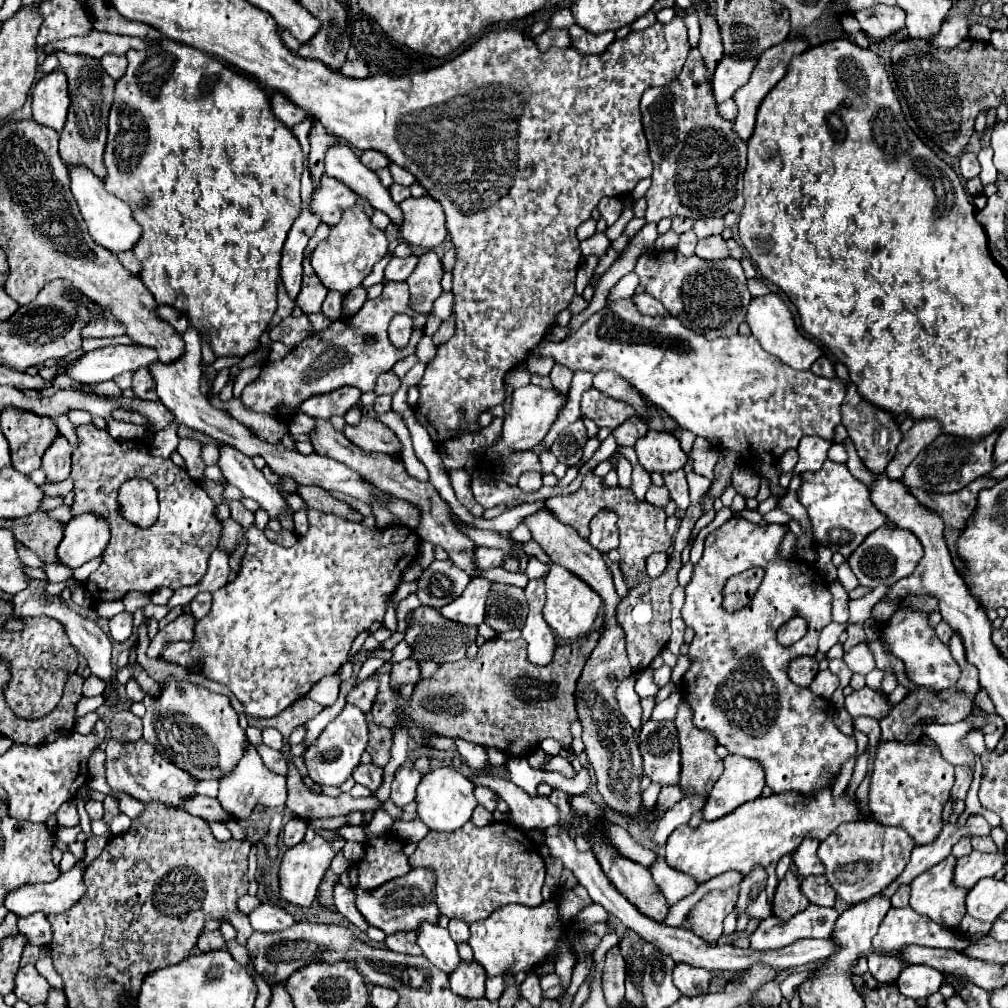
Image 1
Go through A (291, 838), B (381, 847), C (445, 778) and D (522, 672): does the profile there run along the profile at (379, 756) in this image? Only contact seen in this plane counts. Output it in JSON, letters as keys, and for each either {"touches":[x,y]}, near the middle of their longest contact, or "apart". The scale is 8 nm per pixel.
{"A":"apart","B":"apart","C":"apart","D":{"touches":[381,725]}}

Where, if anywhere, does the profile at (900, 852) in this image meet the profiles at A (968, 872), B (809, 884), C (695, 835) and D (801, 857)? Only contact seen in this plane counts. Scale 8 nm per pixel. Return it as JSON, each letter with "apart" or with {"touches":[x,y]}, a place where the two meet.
{"A":"apart","B":{"touches":[830,884]},"C":{"touches":[840,824]},"D":{"touches":[819,858]}}

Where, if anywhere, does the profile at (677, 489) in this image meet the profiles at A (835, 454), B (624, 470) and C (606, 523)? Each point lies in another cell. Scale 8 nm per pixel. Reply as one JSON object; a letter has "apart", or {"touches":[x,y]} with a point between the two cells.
{"A":"apart","B":"apart","C":"apart"}

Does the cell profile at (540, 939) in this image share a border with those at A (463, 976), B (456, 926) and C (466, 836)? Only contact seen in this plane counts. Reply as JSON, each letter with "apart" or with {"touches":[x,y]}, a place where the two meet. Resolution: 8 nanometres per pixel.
{"A":{"touches":[482,965]},"B":{"touches":[469,932]},"C":{"touches":[506,904]}}

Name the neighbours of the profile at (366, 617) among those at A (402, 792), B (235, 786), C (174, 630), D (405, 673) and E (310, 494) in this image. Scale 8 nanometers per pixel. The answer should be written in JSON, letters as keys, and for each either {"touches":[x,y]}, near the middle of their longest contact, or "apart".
{"A":"apart","B":"apart","C":{"touches":[180,640]},"D":"apart","E":{"touches":[335,515]}}

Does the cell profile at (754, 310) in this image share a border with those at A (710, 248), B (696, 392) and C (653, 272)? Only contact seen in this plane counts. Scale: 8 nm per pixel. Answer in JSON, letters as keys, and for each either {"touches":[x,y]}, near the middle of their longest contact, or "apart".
{"A":"apart","B":{"touches":[777,356]},"C":{"touches":[746,308]}}

